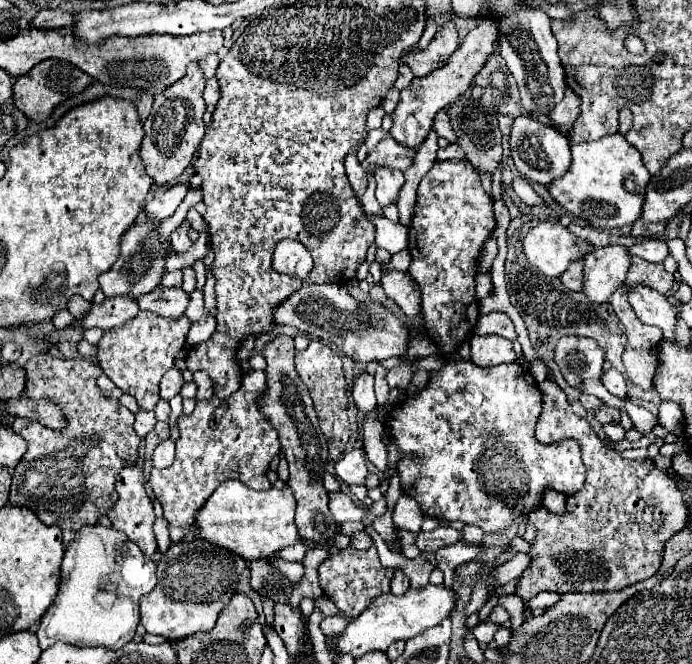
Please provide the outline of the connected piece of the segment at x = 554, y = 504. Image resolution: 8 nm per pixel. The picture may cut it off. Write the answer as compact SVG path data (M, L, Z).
M548 490L548 494L544 494L544 506L546 506L550 512L566 514L566 496Z

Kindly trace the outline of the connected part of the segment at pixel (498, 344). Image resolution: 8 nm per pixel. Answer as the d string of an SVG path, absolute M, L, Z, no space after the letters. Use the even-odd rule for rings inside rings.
M474 336L470 340L470 360L480 368L512 362L516 358L512 342L500 336Z

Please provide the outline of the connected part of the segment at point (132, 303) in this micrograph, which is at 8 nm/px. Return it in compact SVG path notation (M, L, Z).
M106 298L102 304L92 304L92 310L82 318L82 322L76 320L74 326L82 326L82 328L98 326L102 330L110 330L122 326L138 312L140 308L134 298Z

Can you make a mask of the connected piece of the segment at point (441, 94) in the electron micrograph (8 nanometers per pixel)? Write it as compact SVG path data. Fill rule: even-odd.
M486 12L482 16L482 22L462 40L462 44L458 46L458 50L452 54L452 58L436 72L424 76L424 78L416 78L406 90L400 92L400 102L396 106L396 110L392 112L394 124L390 128L390 136L408 148L418 148L428 132L432 130L432 122L438 110L442 110L444 106L452 104L462 92L466 92L472 84L472 78L482 70L482 66L488 62L490 54L496 52L496 38L498 38L498 22L496 16Z

